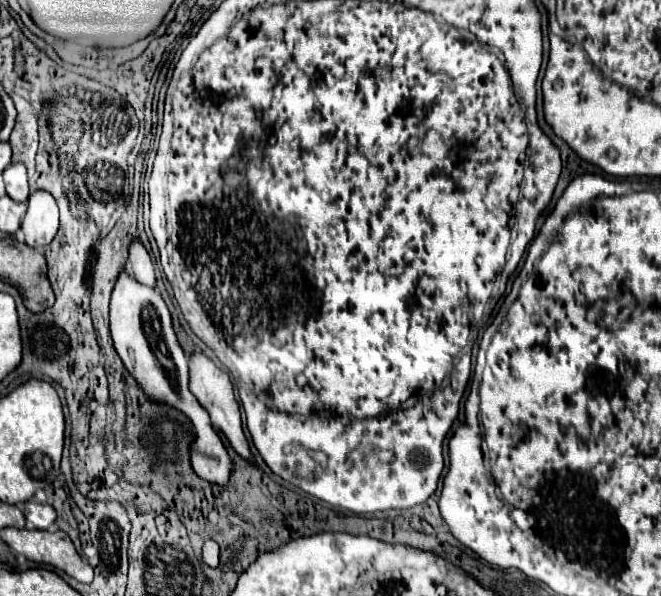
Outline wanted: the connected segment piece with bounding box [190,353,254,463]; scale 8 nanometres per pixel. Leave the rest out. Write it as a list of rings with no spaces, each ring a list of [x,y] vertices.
[[[196,353],[196,355],[190,359],[190,389],[192,389],[192,393],[196,395],[196,399],[198,399],[200,403],[204,403],[204,409],[208,411],[208,415],[210,415],[212,423],[216,425],[216,429],[220,429],[220,431],[228,437],[232,449],[236,449],[236,453],[238,453],[242,459],[254,463],[254,455],[252,455],[250,445],[248,445],[248,441],[246,441],[246,437],[244,437],[244,433],[242,433],[240,411],[238,411],[238,403],[236,403],[236,399],[234,399],[234,391],[232,391],[232,383],[230,383],[230,379],[228,379],[228,375],[226,375],[224,371],[220,371],[208,357]]]

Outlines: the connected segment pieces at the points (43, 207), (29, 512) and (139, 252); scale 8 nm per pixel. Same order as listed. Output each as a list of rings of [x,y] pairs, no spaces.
[[[32,191],[22,231],[30,247],[46,247],[58,231],[58,205],[48,191]]]
[[[36,501],[24,503],[24,515],[26,515],[28,523],[36,529],[48,529],[56,521],[54,507],[44,505],[44,503],[36,503]]]
[[[138,239],[132,243],[128,267],[130,267],[130,271],[134,273],[134,277],[136,277],[138,283],[148,285],[148,287],[156,287],[156,275],[154,275],[152,259],[150,259],[148,251],[144,249],[144,245],[142,245]]]

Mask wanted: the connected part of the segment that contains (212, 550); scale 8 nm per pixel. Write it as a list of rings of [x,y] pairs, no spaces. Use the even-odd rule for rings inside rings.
[[[208,539],[204,543],[204,549],[202,549],[202,557],[206,561],[206,565],[210,567],[218,567],[218,561],[220,561],[220,547],[214,539]]]

